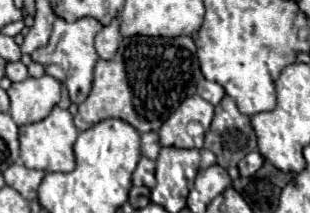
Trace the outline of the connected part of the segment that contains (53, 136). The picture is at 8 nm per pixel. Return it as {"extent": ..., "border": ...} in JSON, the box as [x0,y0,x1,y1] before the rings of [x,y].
{"extent":[18,107,78,171],"border":[[[54,107],[48,117],[44,117],[38,123],[22,125],[18,131],[20,141],[20,159],[30,169],[42,169],[42,171],[72,171],[74,169],[74,151],[72,145],[78,137],[78,129],[74,127],[70,111],[62,107]]]}

